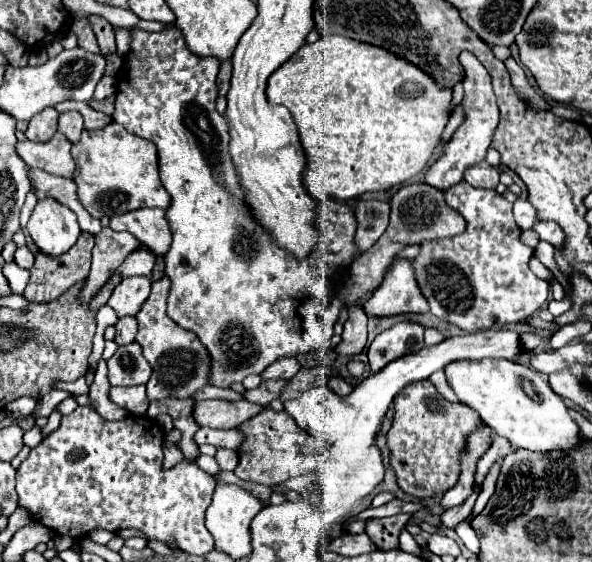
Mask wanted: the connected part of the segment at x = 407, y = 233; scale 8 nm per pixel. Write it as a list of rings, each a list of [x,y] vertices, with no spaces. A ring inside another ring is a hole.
[[[412,183],[412,185],[404,185],[396,191],[396,195],[390,199],[392,205],[392,215],[390,215],[390,225],[384,231],[384,235],[376,241],[376,245],[372,249],[368,249],[366,253],[362,253],[352,265],[350,265],[350,273],[348,273],[348,283],[344,283],[344,287],[338,291],[338,299],[346,305],[348,309],[348,321],[344,323],[344,333],[342,333],[342,341],[338,343],[336,351],[342,355],[358,355],[364,351],[366,345],[366,321],[368,315],[364,311],[364,307],[358,303],[368,291],[372,291],[384,277],[384,271],[390,267],[392,257],[398,255],[402,249],[406,249],[408,245],[414,243],[424,243],[428,239],[444,239],[444,237],[454,237],[460,235],[466,227],[464,217],[456,211],[452,211],[446,203],[444,203],[444,191],[430,187],[428,183]]]

